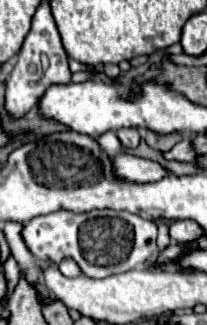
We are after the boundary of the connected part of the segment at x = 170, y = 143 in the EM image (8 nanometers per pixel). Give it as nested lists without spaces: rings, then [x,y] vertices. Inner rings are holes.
[[[142,129],[142,139],[156,151],[168,151],[172,149],[178,141],[182,141],[182,133],[170,133],[170,135],[158,135],[158,133],[152,133],[150,129]]]

